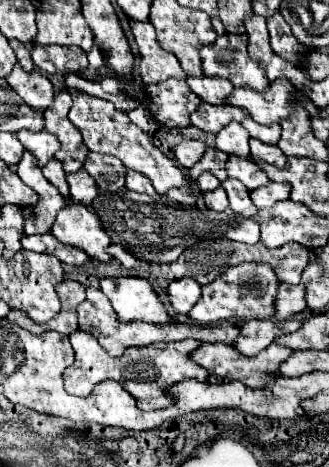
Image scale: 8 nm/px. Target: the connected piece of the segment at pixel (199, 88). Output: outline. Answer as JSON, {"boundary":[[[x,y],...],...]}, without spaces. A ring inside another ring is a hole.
{"boundary":[[[189,77],[187,85],[197,97],[201,97],[207,103],[225,103],[227,95],[231,95],[233,91],[233,85],[227,79],[219,77]]]}

